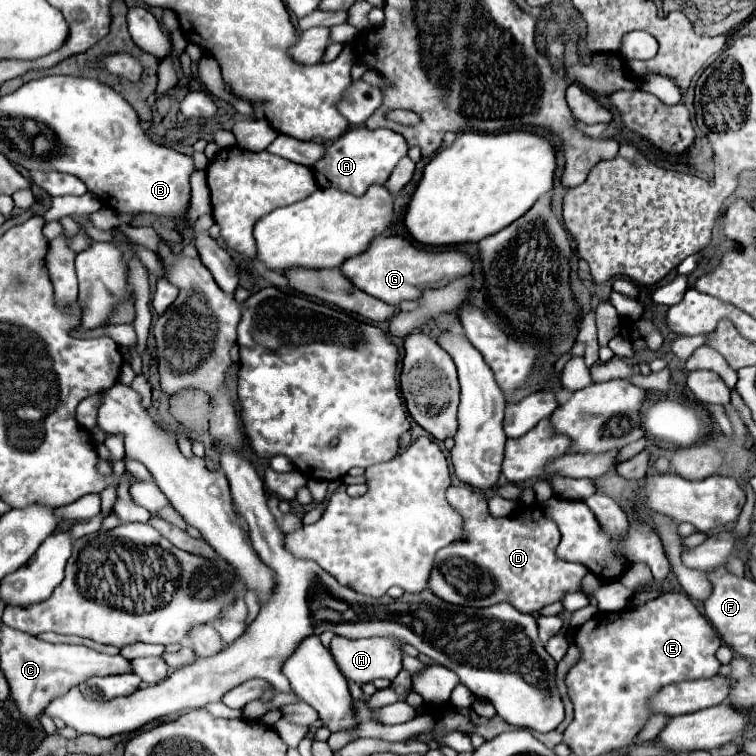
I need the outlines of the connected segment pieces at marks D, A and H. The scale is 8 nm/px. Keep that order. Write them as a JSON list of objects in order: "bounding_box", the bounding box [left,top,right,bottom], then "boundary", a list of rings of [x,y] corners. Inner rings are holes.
[{"bounding_box":[430,485,588,613],"boundary":[[[468,485],[450,487],[448,503],[464,515],[464,533],[466,541],[452,543],[438,551],[434,559],[434,569],[430,575],[430,589],[440,599],[446,599],[454,605],[468,607],[490,607],[496,603],[510,603],[522,613],[536,613],[542,607],[560,601],[568,591],[580,591],[580,579],[588,573],[586,567],[570,561],[562,561],[556,557],[556,547],[560,543],[560,532],[557,525],[534,505],[522,505],[516,509],[514,517],[492,517],[488,511],[488,499],[482,491],[474,491]]]},{"bounding_box":[314,127,408,195],"boundary":[[[352,127],[340,135],[332,145],[326,147],[326,153],[314,163],[314,177],[320,177],[320,187],[336,187],[352,195],[364,195],[370,183],[386,183],[396,163],[408,153],[408,143],[402,135],[392,129],[366,129]]]},{"bounding_box":[330,637,402,683],"boundary":[[[334,637],[330,643],[330,651],[340,667],[340,671],[346,675],[346,679],[356,683],[368,683],[374,679],[394,679],[402,669],[402,641],[394,637],[368,637],[368,639],[346,639],[346,637]]]}]

